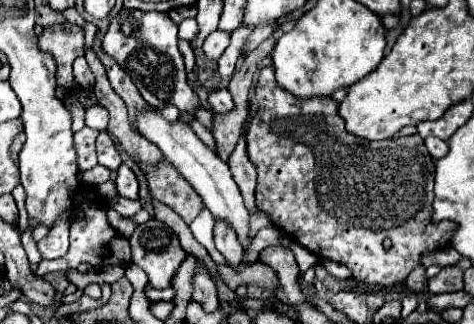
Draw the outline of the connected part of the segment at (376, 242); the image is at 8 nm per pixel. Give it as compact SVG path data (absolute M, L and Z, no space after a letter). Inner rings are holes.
M266 65L260 69L258 73L258 83L254 87L254 95L250 97L250 113L256 113L248 127L246 127L246 151L248 151L248 159L252 161L252 165L256 167L258 173L258 185L256 185L256 205L258 211L266 213L272 223L276 227L280 227L284 233L288 233L292 239L296 239L296 243L300 243L302 247L306 247L310 253L316 253L322 259L330 259L330 261L338 261L342 265L346 265L352 273L354 279L358 283L370 283L370 285L380 285L380 287L388 287L388 285L402 285L408 277L408 273L420 265L420 255L426 251L434 251L440 249L448 243L450 233L452 233L452 223L444 221L440 225L432 225L430 217L432 217L432 201L434 201L434 161L428 155L428 149L424 147L424 139L420 135L412 135L412 137L394 137L394 139L386 139L386 141L366 141L360 139L352 133L346 133L344 129L344 119L338 115L338 103L334 99L296 99L294 95L288 95L288 91L280 89L276 85L276 77L274 77L274 67ZM390 237L392 239L392 249L386 251L382 241Z

